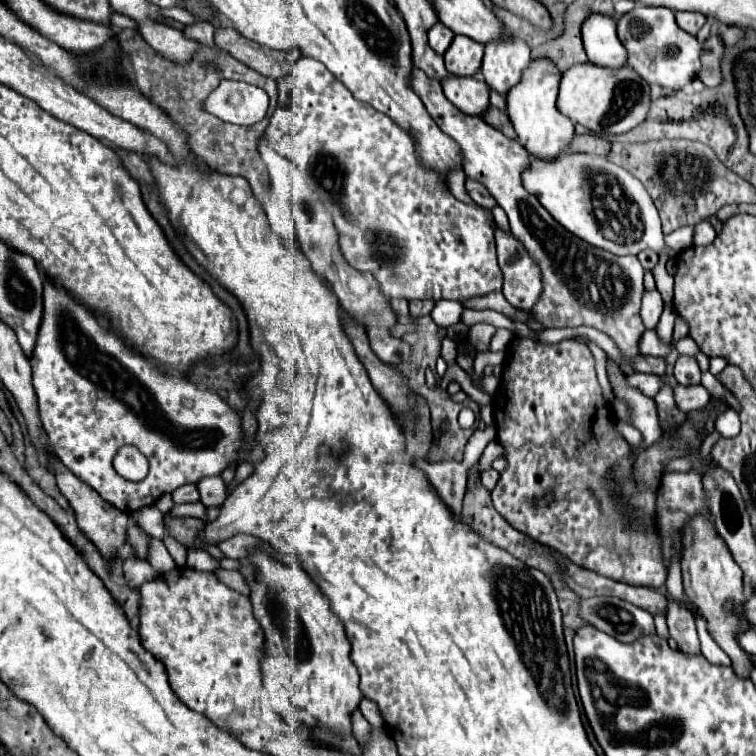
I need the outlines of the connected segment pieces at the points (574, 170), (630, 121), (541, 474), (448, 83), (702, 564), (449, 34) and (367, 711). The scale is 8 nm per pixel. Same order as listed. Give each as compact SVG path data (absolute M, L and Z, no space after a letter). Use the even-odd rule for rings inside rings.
M565 151L555 161L531 159L531 167L523 173L523 185L557 223L593 247L613 255L637 255L643 249L661 253L665 249L653 199L629 171L611 163L607 157Z
M593 63L573 65L567 73L563 73L557 97L557 109L573 123L587 127L595 135L619 135L631 131L645 119L649 103L649 85L633 69L607 69Z
M513 337L503 361L501 385L493 395L491 407L497 441L505 447L505 459L509 463L491 493L495 509L515 529L541 545L553 547L579 567L629 585L665 585L667 573L655 523L655 493L639 493L631 479L635 455L611 423L611 411L603 399L595 373L595 359L589 347L573 339L541 345L529 337ZM549 489L553 489L555 497L551 505L543 501L543 495ZM533 499L537 499L537 505L531 503Z
M447 75L443 79L443 93L445 97L461 109L465 115L481 117L489 107L489 87L485 81L475 77L457 77Z
M703 515L693 517L693 521L687 525L687 531L683 533L683 539L685 539L685 549L683 549L685 553L681 559L681 573L683 573L685 595L689 597L697 613L707 621L709 635L731 657L731 667L737 673L737 677L749 679L749 673L753 669L753 659L749 653L737 647L737 627L751 627L751 625L747 625L745 619L737 619L737 615L733 615L733 611L725 607L729 599L733 599L733 603L741 603L741 599L745 599L741 567L733 561L733 555L727 551L727 545L723 543L723 539L719 539L711 521L705 519Z
M435 23L433 29L429 31L429 45L439 55L447 51L447 47L451 45L451 39L453 39L453 31L447 29L443 23Z
M363 699L361 701L361 713L363 713L363 717L373 725L373 727L385 727L385 721L383 721L383 717L381 717L381 711L379 711L379 707L377 707L377 703L375 701L369 701L369 699Z

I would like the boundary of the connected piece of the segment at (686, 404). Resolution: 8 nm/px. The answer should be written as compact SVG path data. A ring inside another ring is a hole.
M677 385L675 387L675 403L683 413L705 407L705 403L709 403L709 399L711 399L711 395L703 385L689 385L689 387Z

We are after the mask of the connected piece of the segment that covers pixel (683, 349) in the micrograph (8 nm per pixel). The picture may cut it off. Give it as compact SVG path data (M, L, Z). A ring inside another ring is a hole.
M691 337L681 339L677 343L677 349L679 349L679 355L697 355L699 353L699 347L697 347L697 343Z

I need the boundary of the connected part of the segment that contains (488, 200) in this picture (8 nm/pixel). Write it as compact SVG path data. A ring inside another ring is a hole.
M467 179L467 181L465 181L465 187L467 187L469 197L471 197L477 205L481 205L481 207L485 207L485 209L493 209L493 207L497 205L497 201L489 195L489 191L487 191L485 187L481 187L479 181Z

